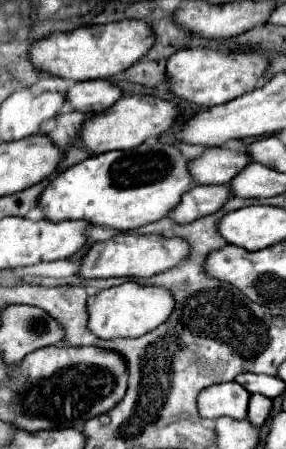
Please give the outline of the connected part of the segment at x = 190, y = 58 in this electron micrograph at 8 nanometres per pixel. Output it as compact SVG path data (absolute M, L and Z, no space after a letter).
M187 48L177 50L167 60L165 74L169 92L173 96L197 106L217 106L257 88L257 82L263 78L265 68L267 60L263 58L263 54L239 54L239 52L223 54L211 48Z

